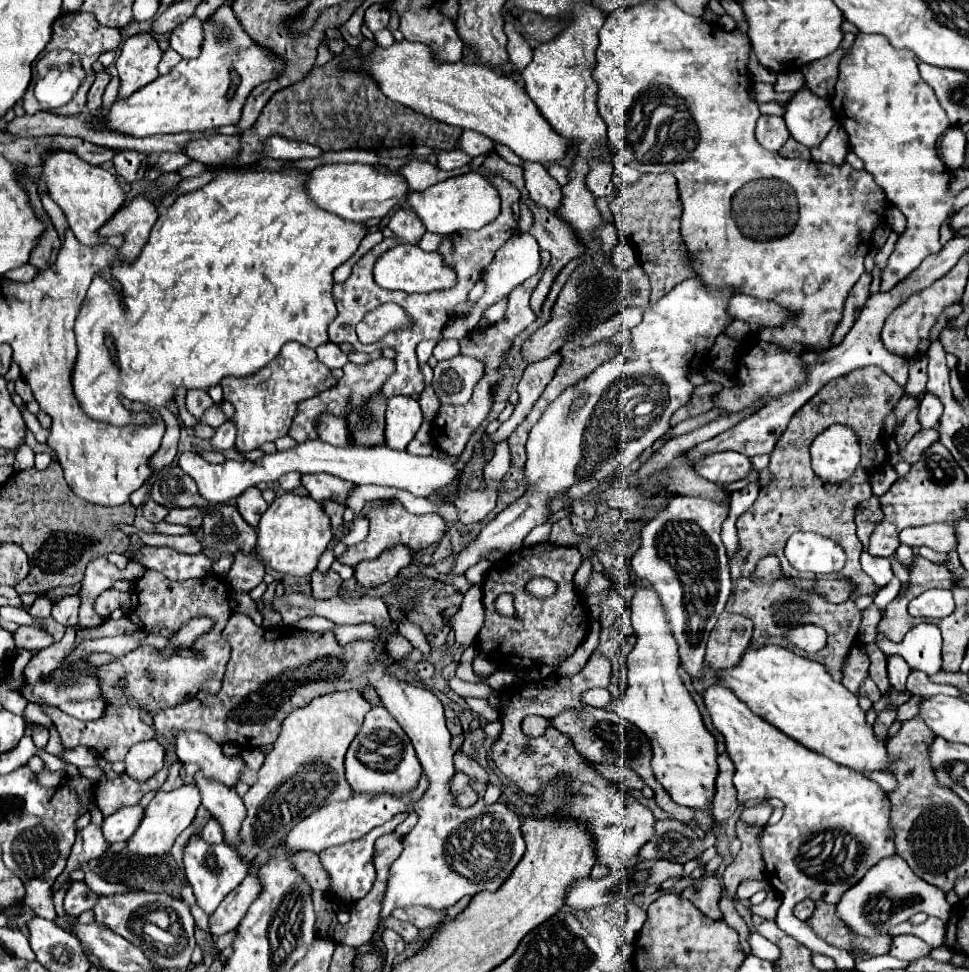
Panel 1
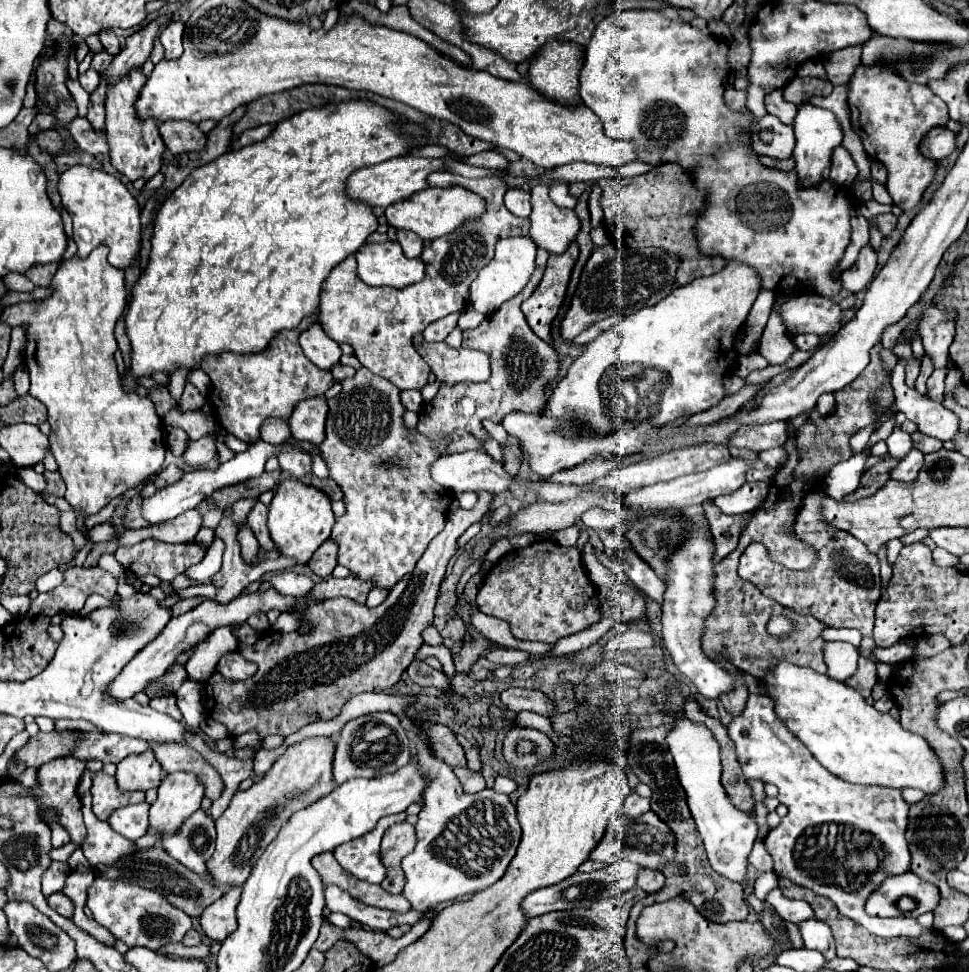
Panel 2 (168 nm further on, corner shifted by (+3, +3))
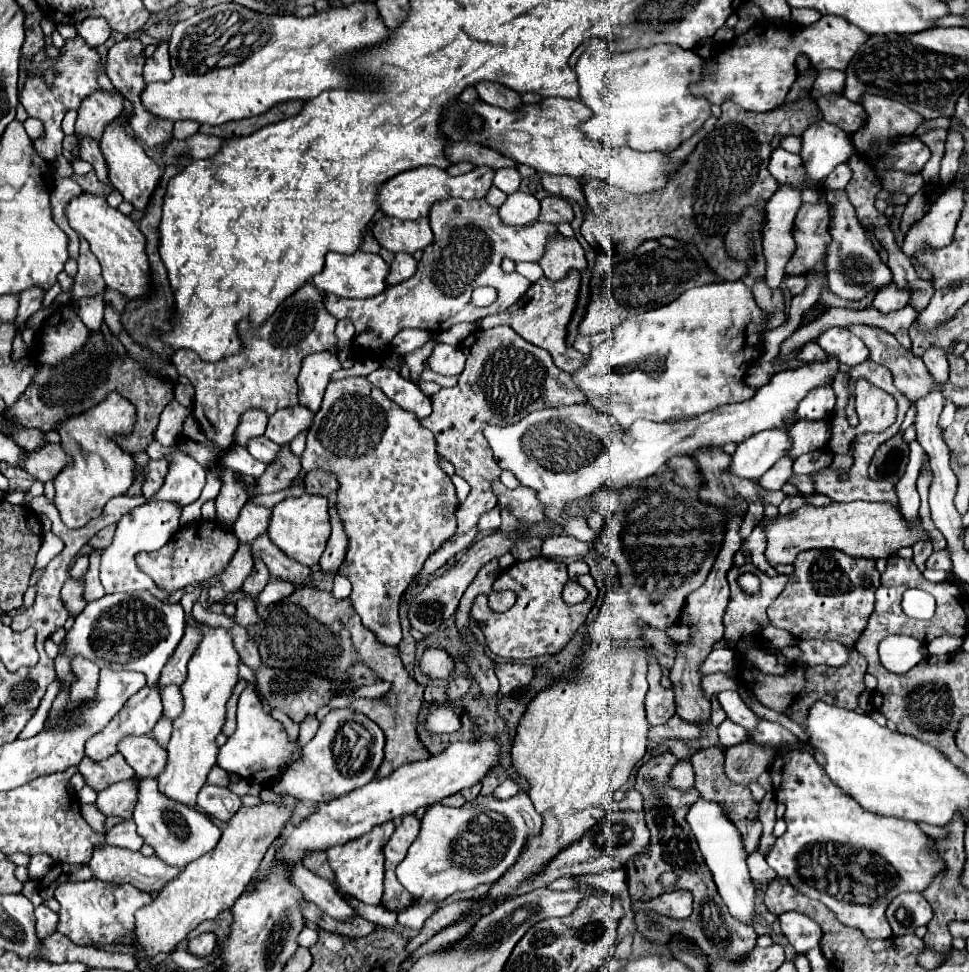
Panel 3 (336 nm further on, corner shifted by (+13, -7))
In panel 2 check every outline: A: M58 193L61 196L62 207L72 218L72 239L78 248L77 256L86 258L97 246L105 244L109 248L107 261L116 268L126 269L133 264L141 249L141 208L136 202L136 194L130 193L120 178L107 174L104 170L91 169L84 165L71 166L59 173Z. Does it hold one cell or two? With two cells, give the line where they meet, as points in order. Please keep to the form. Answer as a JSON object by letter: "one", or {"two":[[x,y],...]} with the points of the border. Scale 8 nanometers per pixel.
{"A":"one"}

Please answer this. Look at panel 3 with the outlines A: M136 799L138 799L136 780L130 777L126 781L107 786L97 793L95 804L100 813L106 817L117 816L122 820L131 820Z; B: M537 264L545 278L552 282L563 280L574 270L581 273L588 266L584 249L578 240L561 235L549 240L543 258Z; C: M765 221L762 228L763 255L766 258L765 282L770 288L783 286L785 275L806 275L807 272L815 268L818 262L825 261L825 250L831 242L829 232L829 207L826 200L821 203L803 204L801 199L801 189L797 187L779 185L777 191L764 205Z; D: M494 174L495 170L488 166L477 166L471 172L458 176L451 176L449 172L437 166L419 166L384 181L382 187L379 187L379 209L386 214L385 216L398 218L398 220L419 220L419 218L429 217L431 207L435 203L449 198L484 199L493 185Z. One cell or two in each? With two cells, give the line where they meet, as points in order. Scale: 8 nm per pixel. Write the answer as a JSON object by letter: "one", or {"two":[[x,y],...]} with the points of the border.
{"A":"one","B":"one","C":{"two":[[803,204],[795,213],[792,225],[792,237],[796,247],[786,262],[786,274]]},"D":"one"}

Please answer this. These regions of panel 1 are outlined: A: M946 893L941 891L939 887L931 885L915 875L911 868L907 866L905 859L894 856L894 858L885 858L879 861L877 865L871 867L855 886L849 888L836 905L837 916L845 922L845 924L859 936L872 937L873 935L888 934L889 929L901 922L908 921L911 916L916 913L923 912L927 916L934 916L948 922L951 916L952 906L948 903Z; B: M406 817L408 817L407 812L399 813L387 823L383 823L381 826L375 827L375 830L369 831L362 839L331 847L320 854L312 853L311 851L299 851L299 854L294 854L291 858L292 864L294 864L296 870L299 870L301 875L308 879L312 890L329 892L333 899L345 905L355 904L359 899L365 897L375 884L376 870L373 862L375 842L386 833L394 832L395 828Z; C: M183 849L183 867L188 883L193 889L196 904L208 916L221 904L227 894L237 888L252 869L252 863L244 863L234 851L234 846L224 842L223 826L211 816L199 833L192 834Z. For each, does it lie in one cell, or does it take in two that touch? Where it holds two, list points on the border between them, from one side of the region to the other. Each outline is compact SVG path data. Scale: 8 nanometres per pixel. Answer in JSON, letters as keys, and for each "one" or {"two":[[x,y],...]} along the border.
{"A":"one","B":{"two":[[319,854],[320,863],[329,875],[329,891]]},"C":{"two":[[199,832],[201,837],[208,842],[223,842]]}}

